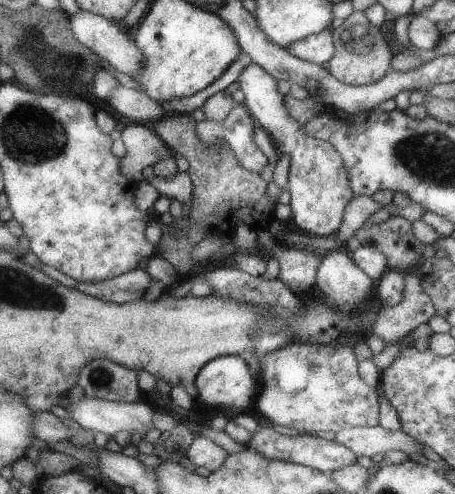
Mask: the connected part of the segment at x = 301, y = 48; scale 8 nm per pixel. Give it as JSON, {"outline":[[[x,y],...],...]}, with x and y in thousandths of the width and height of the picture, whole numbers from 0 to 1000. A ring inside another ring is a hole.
{"outline":[[[723,59],[705,61],[697,69],[679,69],[670,77],[635,85],[631,105],[655,119],[710,130],[719,126],[734,107],[732,83]]]}

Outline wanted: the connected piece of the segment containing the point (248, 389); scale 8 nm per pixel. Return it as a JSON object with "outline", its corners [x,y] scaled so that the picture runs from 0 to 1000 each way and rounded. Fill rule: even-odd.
{"outline":[[[499,719],[459,729],[435,749],[426,765],[426,804],[455,822],[516,822],[521,830],[543,830],[547,814],[556,814],[567,798],[567,777],[560,759],[541,737],[541,725],[527,719]]]}

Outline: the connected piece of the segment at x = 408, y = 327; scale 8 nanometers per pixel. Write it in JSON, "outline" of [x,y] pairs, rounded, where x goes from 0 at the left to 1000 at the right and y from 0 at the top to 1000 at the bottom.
{"outline":[[[912,545],[890,551],[888,567],[886,607],[868,619],[837,623],[809,674],[829,680],[846,696],[873,692],[879,680],[895,678],[912,660],[938,652],[958,636]]]}

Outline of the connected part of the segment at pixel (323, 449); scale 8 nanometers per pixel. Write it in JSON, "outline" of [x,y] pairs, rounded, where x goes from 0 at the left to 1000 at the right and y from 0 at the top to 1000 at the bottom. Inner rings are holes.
{"outline":[[[596,862],[571,864],[565,874],[552,874],[547,905],[556,907],[565,919],[582,923],[582,927],[626,931],[626,935],[679,943],[688,951],[719,957],[776,939],[785,931],[785,921],[774,911],[758,907],[754,899],[745,899],[741,893],[716,893],[697,881],[677,879],[653,879],[648,883],[618,881],[604,874]]]}

